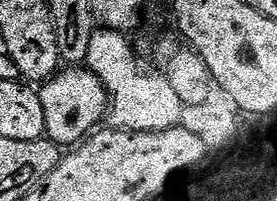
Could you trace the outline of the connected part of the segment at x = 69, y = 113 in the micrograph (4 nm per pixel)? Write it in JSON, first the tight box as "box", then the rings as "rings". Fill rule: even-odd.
{"box":[39,68,109,148],"rings":[[[61,68],[53,77],[40,83],[39,93],[43,104],[44,137],[62,148],[72,148],[85,141],[106,121],[109,112],[109,93],[105,91],[103,80],[87,68]]]}

